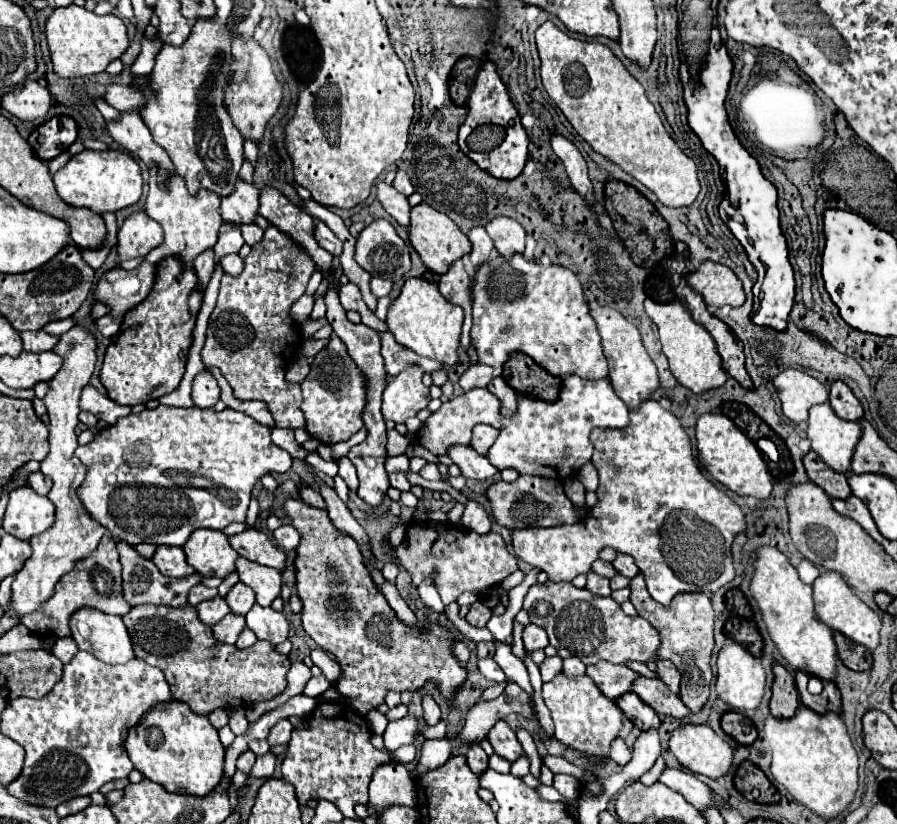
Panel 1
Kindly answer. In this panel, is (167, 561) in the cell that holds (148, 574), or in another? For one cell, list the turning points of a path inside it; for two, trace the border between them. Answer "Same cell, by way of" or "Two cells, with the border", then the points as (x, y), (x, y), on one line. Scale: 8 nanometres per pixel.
Two cells, with the border (151, 559), (160, 569), (160, 572), (167, 577), (183, 578), (191, 576), (196, 572)

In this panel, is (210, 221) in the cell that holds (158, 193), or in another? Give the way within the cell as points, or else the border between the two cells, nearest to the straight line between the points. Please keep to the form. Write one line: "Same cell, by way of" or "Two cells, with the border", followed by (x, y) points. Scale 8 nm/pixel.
Same cell, by way of (183, 207)

